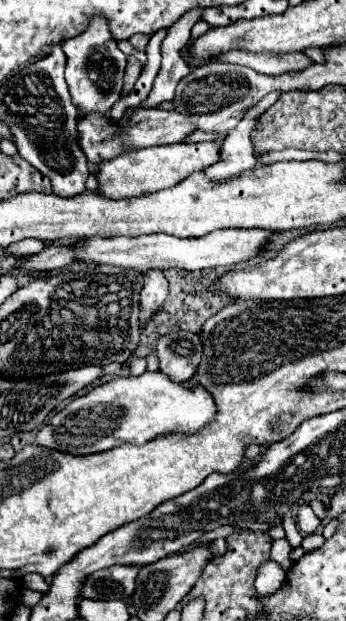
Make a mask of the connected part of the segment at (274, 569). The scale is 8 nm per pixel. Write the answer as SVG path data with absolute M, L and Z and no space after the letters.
M274 561L262 563L258 569L258 577L256 577L256 591L260 593L260 597L268 597L270 593L278 591L282 587L286 579L286 573L282 571L282 567Z

